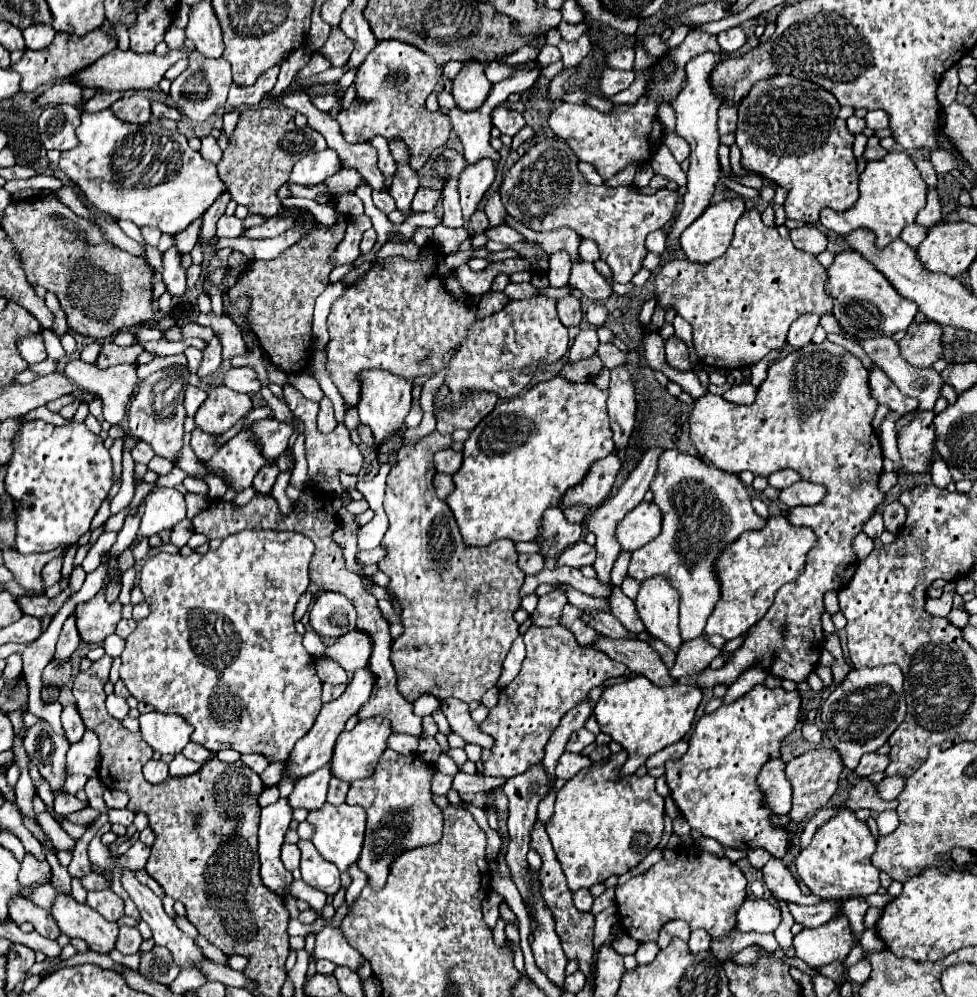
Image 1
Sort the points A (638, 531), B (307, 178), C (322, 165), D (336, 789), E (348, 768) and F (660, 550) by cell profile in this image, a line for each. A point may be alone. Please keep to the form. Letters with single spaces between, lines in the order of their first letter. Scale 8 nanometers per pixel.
A
B C
D
E
F

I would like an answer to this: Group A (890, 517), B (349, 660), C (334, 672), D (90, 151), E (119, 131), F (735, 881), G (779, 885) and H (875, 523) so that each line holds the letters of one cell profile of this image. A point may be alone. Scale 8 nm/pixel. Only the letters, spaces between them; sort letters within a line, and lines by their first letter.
A
B
C
D E
F
G
H

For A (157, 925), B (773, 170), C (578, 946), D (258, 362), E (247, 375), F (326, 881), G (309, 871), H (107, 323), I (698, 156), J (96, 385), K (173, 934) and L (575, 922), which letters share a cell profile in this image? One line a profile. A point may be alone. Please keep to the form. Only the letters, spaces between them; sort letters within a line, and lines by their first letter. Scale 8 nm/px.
A K
B
C L
D
E
F G
H
I
J

